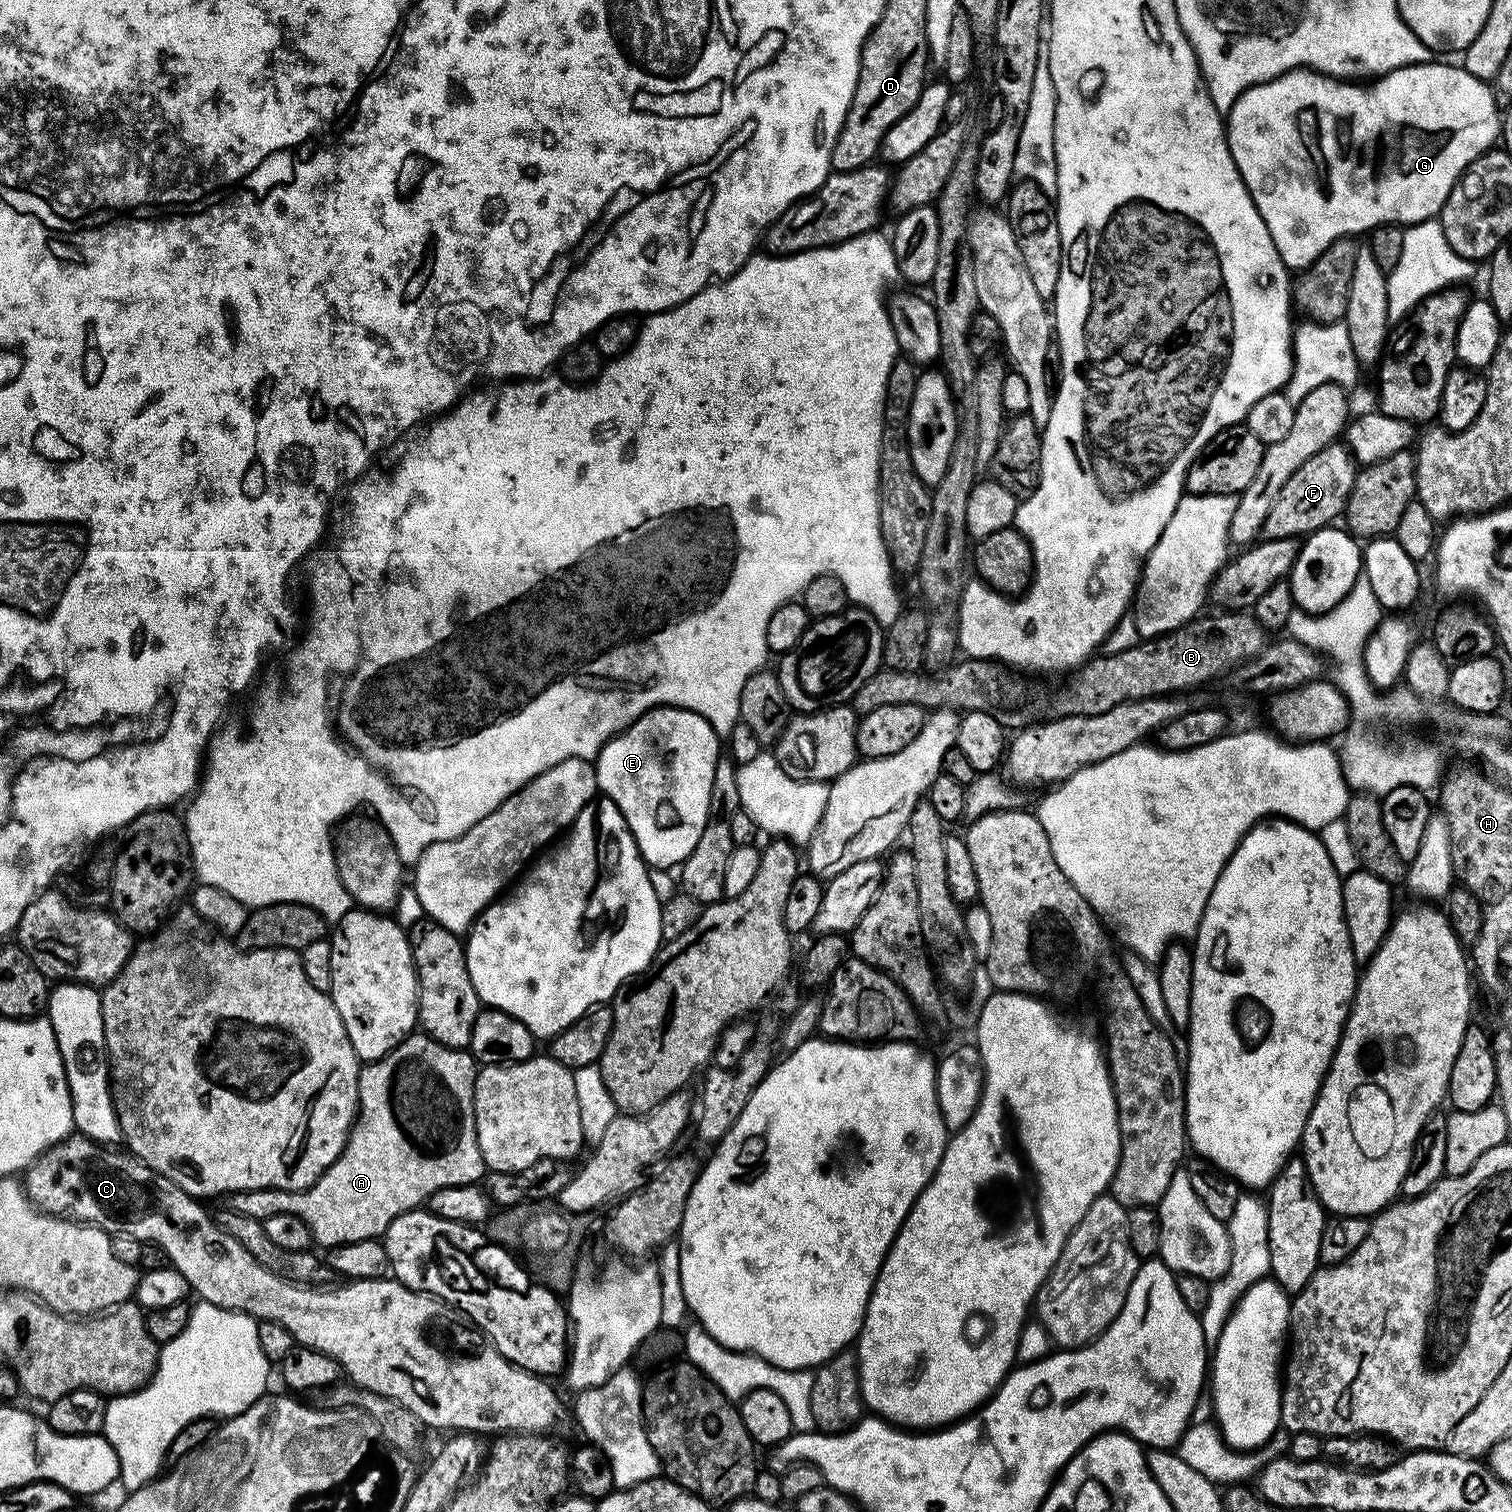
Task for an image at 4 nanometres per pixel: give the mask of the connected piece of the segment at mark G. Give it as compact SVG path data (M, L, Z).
M1411 64L1385 76L1368 82L1341 82L1335 76L1325 76L1323 72L1313 72L1311 68L1295 68L1281 76L1275 76L1270 82L1256 84L1247 88L1236 99L1234 106L1226 114L1226 131L1230 154L1238 166L1238 174L1254 202L1270 238L1282 258L1285 268L1303 270L1309 268L1336 240L1355 237L1355 232L1367 234L1380 224L1398 224L1411 226L1423 220L1433 219L1440 207L1446 202L1450 190L1458 178L1476 161L1482 153L1489 151L1492 144L1502 136L1502 112L1496 102L1496 93L1485 81L1474 78L1463 66L1456 68L1452 64Z

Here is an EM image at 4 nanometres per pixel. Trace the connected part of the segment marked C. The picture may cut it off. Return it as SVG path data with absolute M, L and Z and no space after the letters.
M73 1134L60 1141L59 1144L47 1148L35 1161L28 1165L22 1176L24 1191L28 1193L29 1200L36 1205L42 1212L47 1212L50 1216L59 1216L77 1222L83 1222L89 1226L101 1228L102 1231L109 1234L123 1234L130 1236L141 1242L151 1242L157 1244L166 1252L171 1267L177 1268L186 1278L189 1289L198 1294L197 1297L206 1303L212 1303L214 1306L225 1308L228 1311L242 1312L255 1318L257 1321L269 1320L278 1322L290 1330L290 1334L296 1340L297 1345L305 1348L313 1348L340 1364L340 1371L351 1383L358 1388L365 1388L374 1394L382 1394L386 1398L394 1398L410 1414L414 1414L420 1419L421 1425L432 1428L452 1428L448 1430L459 1430L461 1433L481 1434L480 1432L492 1432L491 1434L548 1434L553 1430L552 1427L560 1420L560 1400L556 1397L556 1392L551 1388L549 1381L543 1376L533 1376L532 1373L517 1368L511 1364L507 1358L501 1354L485 1337L484 1333L475 1327L469 1326L449 1305L443 1300L437 1300L435 1296L427 1295L423 1292L413 1292L411 1288L401 1284L395 1278L381 1278L378 1280L352 1280L339 1286L305 1286L301 1283L292 1283L262 1266L240 1243L216 1223L215 1219L203 1208L201 1201L194 1196L187 1196L176 1184L171 1184L164 1176L158 1176L151 1168L147 1168L142 1160L137 1160L135 1156L127 1151L115 1152L117 1149L112 1146L97 1144L89 1136Z

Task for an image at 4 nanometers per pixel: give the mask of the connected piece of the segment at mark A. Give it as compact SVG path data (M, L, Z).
M413 1034L406 1037L397 1048L387 1052L381 1060L373 1060L361 1067L360 1081L358 1082L360 1103L352 1130L348 1134L348 1140L345 1142L339 1158L308 1189L302 1192L281 1192L279 1188L259 1188L253 1192L233 1192L230 1196L230 1201L232 1200L231 1211L246 1214L255 1220L265 1220L274 1214L294 1214L308 1227L313 1241L317 1245L321 1244L321 1249L327 1250L350 1242L362 1242L363 1240L375 1240L383 1237L384 1231L388 1229L390 1222L394 1222L394 1218L404 1215L405 1212L419 1209L438 1190L483 1181L486 1169L482 1150L478 1146L478 1130L474 1118L474 1082L477 1071L478 1065L471 1051L442 1046L442 1042L423 1034Z

